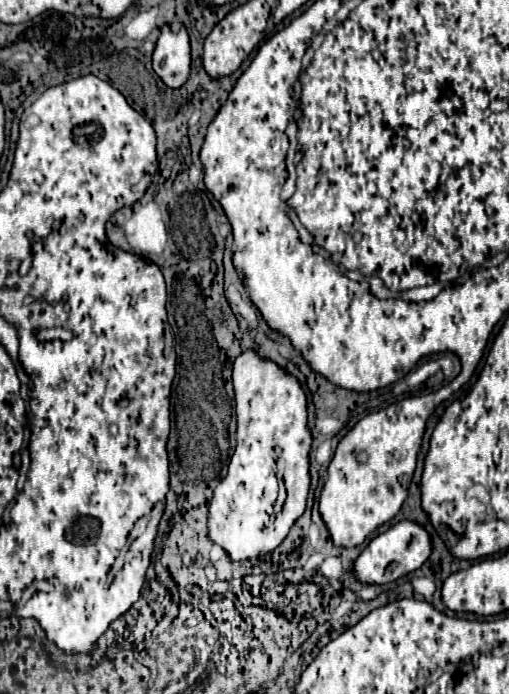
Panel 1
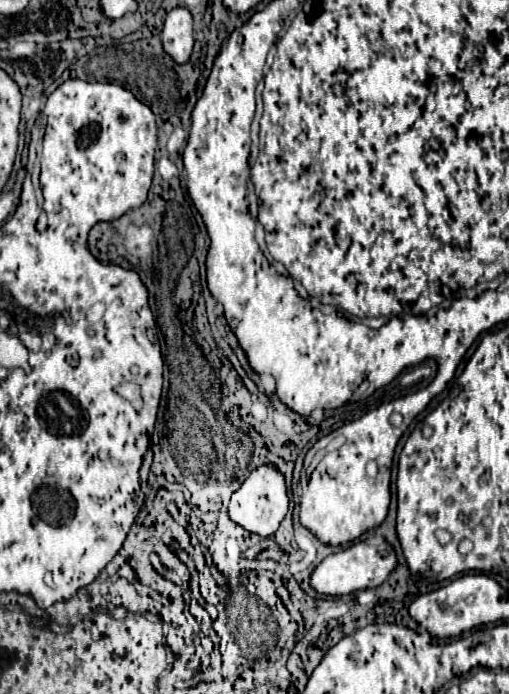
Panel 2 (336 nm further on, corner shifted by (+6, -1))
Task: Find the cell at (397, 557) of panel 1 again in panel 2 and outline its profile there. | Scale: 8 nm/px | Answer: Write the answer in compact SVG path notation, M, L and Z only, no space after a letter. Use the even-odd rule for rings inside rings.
M361 541L351 545L349 549L325 557L311 573L311 587L321 595L349 595L359 589L379 587L391 575L395 565L397 565L395 551L387 541L383 541L381 545L369 545Z

